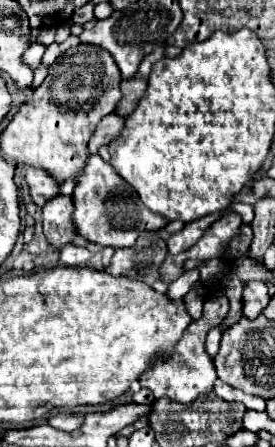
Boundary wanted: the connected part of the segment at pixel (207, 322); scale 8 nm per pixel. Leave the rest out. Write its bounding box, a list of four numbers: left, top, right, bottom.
[139,302,229,404]

